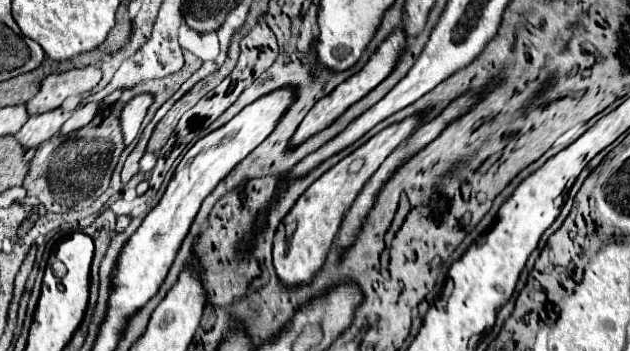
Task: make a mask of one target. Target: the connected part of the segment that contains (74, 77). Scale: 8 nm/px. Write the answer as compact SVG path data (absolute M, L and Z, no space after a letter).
M88 65L84 69L72 69L58 75L48 75L38 93L26 103L28 115L42 115L52 109L58 109L66 97L82 95L92 91L102 79L102 71L96 65Z

